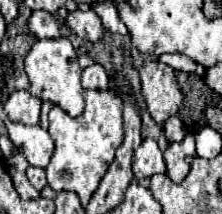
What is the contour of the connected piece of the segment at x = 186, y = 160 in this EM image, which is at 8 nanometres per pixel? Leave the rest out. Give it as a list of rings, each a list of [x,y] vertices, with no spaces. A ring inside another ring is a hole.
[[[186,134],[186,138],[182,142],[168,144],[168,148],[164,152],[168,176],[174,182],[182,182],[188,176],[190,164],[192,164],[194,158],[196,158],[196,146],[194,146],[194,136],[192,134]]]

